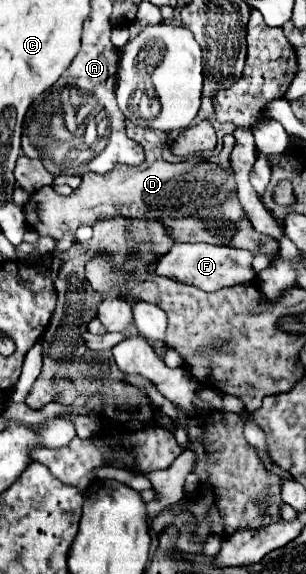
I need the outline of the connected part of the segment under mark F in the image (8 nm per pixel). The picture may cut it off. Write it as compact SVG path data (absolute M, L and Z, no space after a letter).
M174 243L172 249L160 258L155 273L172 280L194 285L202 291L218 291L230 285L240 285L244 281L254 279L254 271L250 269L252 253L242 249L232 249L224 245L208 245L208 243Z

